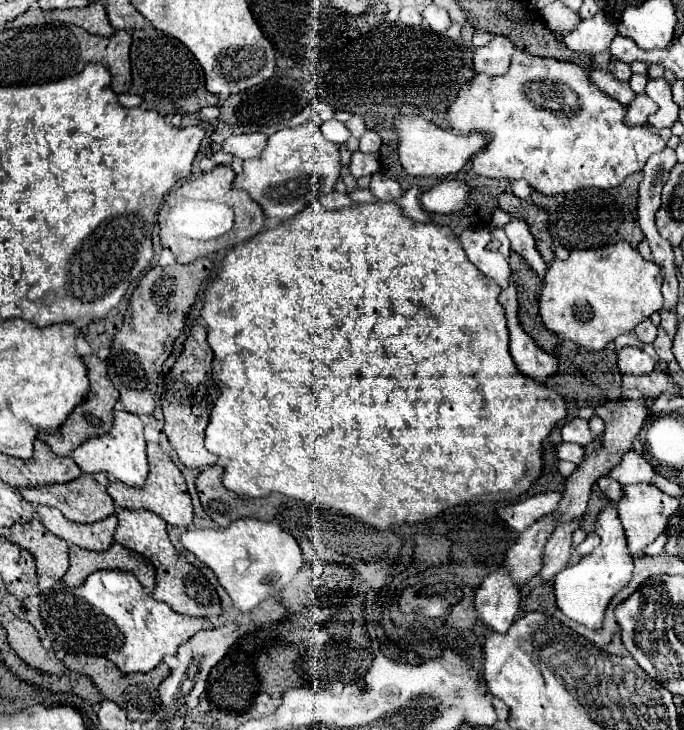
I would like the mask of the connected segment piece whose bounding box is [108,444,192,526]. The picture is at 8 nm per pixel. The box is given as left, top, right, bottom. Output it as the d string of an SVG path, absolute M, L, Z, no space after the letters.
M156 444L148 446L148 462L150 462L150 472L142 488L132 488L122 482L110 482L108 494L112 496L116 506L130 508L130 510L146 508L162 516L172 526L190 526L192 524L192 502L190 502L190 494L188 494L184 476L180 474L176 464L162 452L162 448Z

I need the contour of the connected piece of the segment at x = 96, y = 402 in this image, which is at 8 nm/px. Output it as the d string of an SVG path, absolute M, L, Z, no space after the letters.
M88 354L88 356L84 356L84 364L88 368L88 380L90 380L90 390L88 390L86 398L82 400L80 406L76 406L76 410L72 410L72 414L56 430L56 434L42 432L38 436L42 442L46 442L52 448L52 452L56 456L68 456L74 448L83 443L82 440L100 436L102 432L108 432L108 428L112 426L112 410L114 410L114 404L118 402L119 392L112 386L112 382L106 378L106 364L102 360L98 360L94 354Z

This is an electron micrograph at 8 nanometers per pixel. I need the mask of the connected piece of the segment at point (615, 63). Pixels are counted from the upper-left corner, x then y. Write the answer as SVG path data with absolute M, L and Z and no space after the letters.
M616 58L610 60L608 70L610 70L618 80L622 80L622 82L626 82L626 80L630 78L630 74L632 74L632 72L630 72L630 66L624 64L624 62L620 62L620 60L616 60Z

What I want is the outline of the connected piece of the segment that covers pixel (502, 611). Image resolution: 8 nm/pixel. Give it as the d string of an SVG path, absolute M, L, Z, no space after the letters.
M498 566L496 572L488 574L482 584L476 588L476 598L474 598L474 604L476 604L476 610L480 612L480 620L490 626L492 630L496 632L506 632L510 628L510 624L516 620L518 612L520 612L520 598L522 598L522 592L520 592L520 586L512 580L508 568L504 566Z

